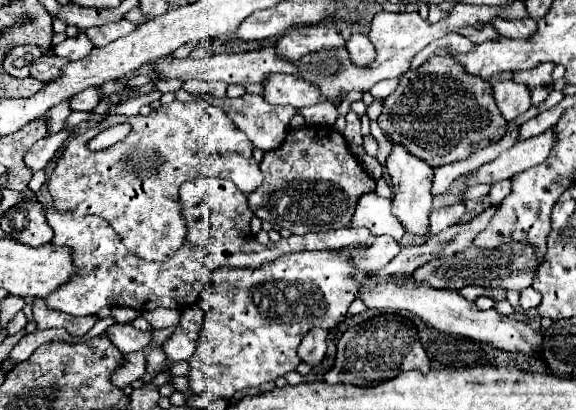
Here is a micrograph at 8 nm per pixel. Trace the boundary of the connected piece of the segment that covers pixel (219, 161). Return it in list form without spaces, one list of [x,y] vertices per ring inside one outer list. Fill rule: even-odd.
[[[192,100],[192,102],[178,102],[162,106],[160,110],[152,110],[148,116],[110,116],[96,124],[94,128],[86,130],[72,138],[56,160],[56,168],[48,176],[46,188],[54,200],[56,210],[72,210],[76,216],[96,214],[102,216],[114,226],[124,246],[142,256],[144,260],[162,260],[170,256],[170,252],[182,246],[186,226],[182,224],[182,214],[178,212],[178,188],[186,180],[194,180],[198,176],[216,176],[216,178],[230,178],[244,194],[254,192],[264,180],[258,162],[252,156],[252,142],[248,136],[234,126],[234,122],[226,116],[226,112],[214,104],[206,104],[206,100]],[[114,124],[130,124],[130,134],[104,150],[90,150],[88,142],[100,134],[102,130]]]

